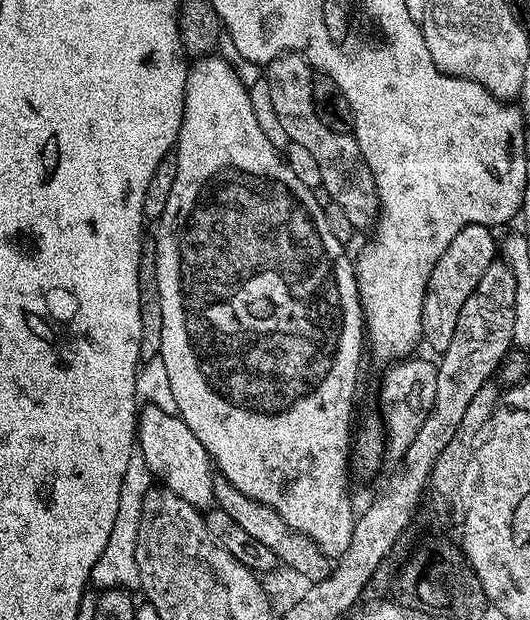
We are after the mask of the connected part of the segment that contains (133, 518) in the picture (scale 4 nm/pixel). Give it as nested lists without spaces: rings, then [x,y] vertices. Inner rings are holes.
[[[134,452],[127,464],[127,472],[123,472],[123,488],[119,492],[119,512],[116,513],[115,525],[104,545],[103,555],[95,562],[90,578],[92,587],[98,590],[125,589],[131,592],[141,587],[139,568],[135,562],[135,544],[138,542],[139,519],[142,515],[143,498],[154,485],[153,474],[147,468],[147,460],[143,460],[140,452]]]

